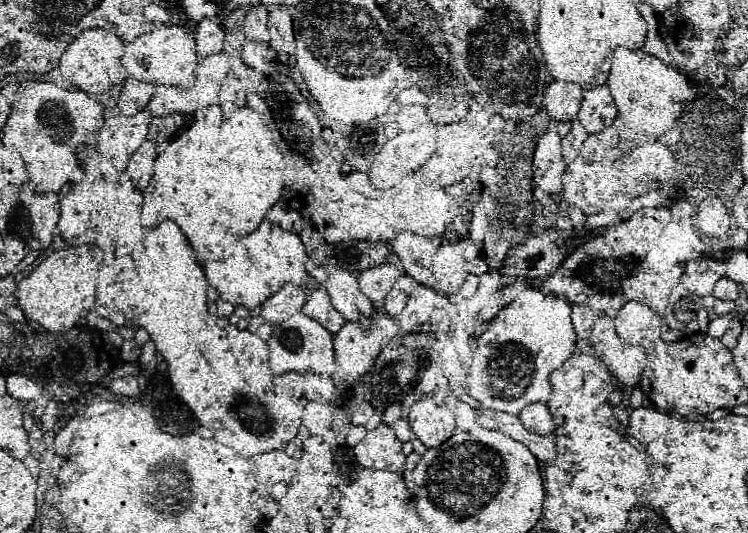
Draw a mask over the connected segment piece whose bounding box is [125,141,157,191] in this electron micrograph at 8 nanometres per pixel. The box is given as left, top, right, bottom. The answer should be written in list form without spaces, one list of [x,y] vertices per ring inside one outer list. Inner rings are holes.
[[[147,141],[145,145],[141,145],[137,149],[137,153],[133,155],[131,163],[127,165],[127,175],[129,179],[135,183],[135,187],[139,187],[141,191],[147,189],[151,177],[153,177],[153,165],[155,165],[155,145],[151,141]]]

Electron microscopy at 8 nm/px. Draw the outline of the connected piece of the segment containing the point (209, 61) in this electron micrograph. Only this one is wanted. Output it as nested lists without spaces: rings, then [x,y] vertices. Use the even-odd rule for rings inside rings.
[[[219,51],[215,55],[207,55],[207,57],[199,59],[197,69],[195,69],[197,81],[195,81],[195,85],[191,89],[187,89],[187,91],[173,89],[171,85],[165,85],[165,83],[155,85],[155,93],[153,93],[151,103],[149,103],[151,113],[153,115],[163,115],[163,113],[173,113],[173,111],[189,113],[189,111],[219,105],[219,87],[221,87],[221,81],[229,75],[229,69],[231,69],[231,55],[227,51]]]

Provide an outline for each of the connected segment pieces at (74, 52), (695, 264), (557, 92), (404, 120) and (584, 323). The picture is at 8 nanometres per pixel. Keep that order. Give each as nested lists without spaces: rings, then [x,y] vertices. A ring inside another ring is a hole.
[[[87,29],[73,43],[67,45],[59,69],[61,75],[75,87],[87,93],[99,93],[103,87],[119,83],[127,77],[127,69],[121,65],[121,55],[125,51],[123,41],[109,29]]]
[[[699,255],[685,265],[685,271],[681,275],[679,285],[683,285],[683,289],[687,289],[689,293],[693,293],[697,297],[705,297],[705,295],[711,295],[713,285],[723,275],[725,275],[723,261],[715,261],[715,259]]]
[[[553,81],[547,87],[545,93],[545,107],[549,111],[549,115],[557,121],[573,121],[579,113],[581,107],[581,99],[583,99],[583,89],[577,87],[575,83],[567,83],[567,81]]]
[[[419,105],[415,107],[403,107],[401,113],[397,115],[397,127],[399,129],[413,129],[413,127],[419,127],[419,125],[425,125],[429,121],[427,117],[427,111]]]
[[[571,305],[571,313],[573,313],[573,327],[575,327],[577,339],[579,341],[589,339],[595,323],[595,313],[589,307],[579,307],[579,305]]]

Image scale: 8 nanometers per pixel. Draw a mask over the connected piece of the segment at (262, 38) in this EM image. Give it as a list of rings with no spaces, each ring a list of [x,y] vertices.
[[[255,5],[247,11],[245,15],[245,29],[243,35],[247,39],[259,41],[259,43],[267,43],[269,35],[267,35],[267,7],[265,5]]]

